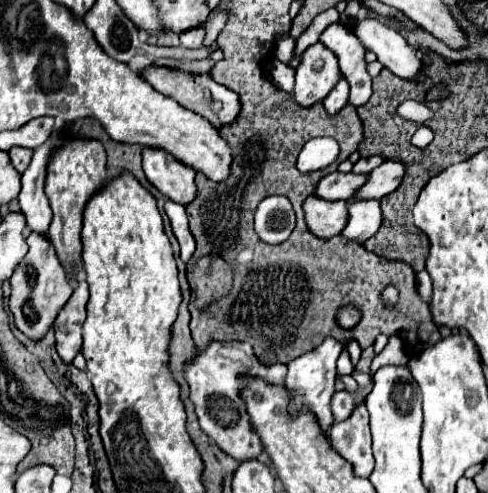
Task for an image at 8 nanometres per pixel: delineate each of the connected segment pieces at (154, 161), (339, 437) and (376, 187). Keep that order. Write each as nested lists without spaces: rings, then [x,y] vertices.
[[[143,149],[143,171],[157,191],[179,205],[191,203],[197,195],[195,171],[161,149]]]
[[[365,405],[357,407],[355,413],[335,423],[329,431],[331,447],[351,463],[355,477],[369,477],[373,471],[371,455],[371,433],[369,433],[369,415]]]
[[[389,159],[369,173],[367,183],[357,191],[355,199],[381,199],[399,187],[403,175],[405,175],[405,163]]]

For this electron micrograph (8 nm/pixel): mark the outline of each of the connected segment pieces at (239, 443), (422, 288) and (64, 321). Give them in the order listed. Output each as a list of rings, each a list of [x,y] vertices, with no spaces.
[[[213,341],[205,351],[197,351],[197,355],[185,365],[185,379],[189,381],[191,387],[191,401],[195,405],[195,413],[199,417],[201,429],[233,459],[237,461],[257,459],[263,453],[263,445],[259,435],[255,435],[251,427],[247,405],[243,403],[241,397],[243,389],[247,387],[247,383],[241,377],[259,377],[265,383],[269,381],[273,385],[281,385],[285,373],[287,373],[287,365],[281,363],[271,367],[261,365],[247,343]]]
[[[423,270],[416,274],[416,280],[420,296],[429,305],[433,293],[431,277],[429,277],[426,270]]]
[[[79,277],[79,283],[69,299],[69,303],[63,307],[59,317],[55,319],[55,347],[57,355],[63,359],[63,363],[71,363],[75,355],[81,351],[81,327],[85,321],[85,305],[89,299],[89,287],[83,277]]]

